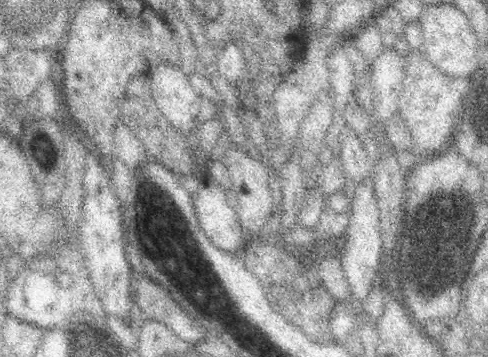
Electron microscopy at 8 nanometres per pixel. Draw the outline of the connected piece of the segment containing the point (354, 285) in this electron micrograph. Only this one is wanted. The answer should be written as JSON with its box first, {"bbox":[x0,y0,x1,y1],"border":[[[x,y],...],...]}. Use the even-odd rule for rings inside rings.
{"bbox":[330,181,383,339],"border":[[[370,181],[364,183],[364,185],[360,183],[360,185],[356,187],[354,199],[351,203],[350,223],[348,223],[345,230],[345,247],[341,252],[342,259],[340,259],[342,270],[346,273],[346,280],[350,288],[352,288],[352,299],[350,299],[350,304],[335,305],[335,311],[332,315],[334,319],[331,319],[332,323],[330,323],[330,329],[332,329],[332,333],[334,333],[336,339],[346,339],[346,337],[350,335],[350,329],[354,327],[354,325],[350,325],[350,323],[354,323],[356,305],[358,305],[360,299],[366,297],[366,293],[368,293],[368,289],[370,289],[370,285],[372,285],[374,273],[377,273],[380,269],[382,263],[381,253],[383,249],[379,227],[380,216],[372,185],[370,185]],[[346,313],[350,313],[350,317],[348,317]],[[340,317],[344,317],[344,321],[340,321]]]}

